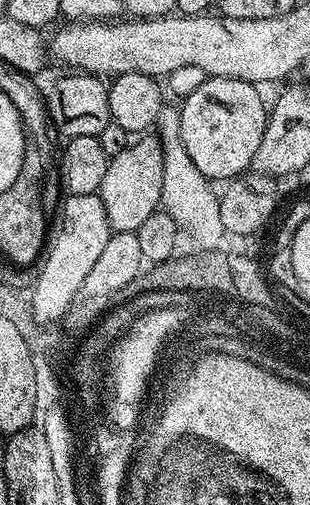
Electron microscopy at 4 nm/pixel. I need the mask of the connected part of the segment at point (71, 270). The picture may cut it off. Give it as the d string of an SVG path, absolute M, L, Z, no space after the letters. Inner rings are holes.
M99 194L68 195L59 204L60 216L56 219L56 228L51 228L46 243L46 258L35 272L33 313L41 325L59 324L74 301L74 293L82 289L82 281L90 274L90 269L98 261L106 241L110 241L113 230L106 217L106 205L102 205ZM48 255L48 260L47 259ZM44 263L44 264L43 264Z

